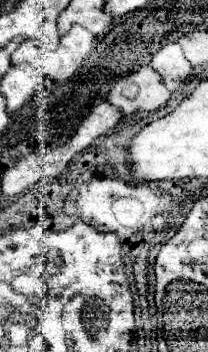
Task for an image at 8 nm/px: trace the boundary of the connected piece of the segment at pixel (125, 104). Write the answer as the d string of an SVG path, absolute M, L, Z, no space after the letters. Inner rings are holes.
M144 65L120 77L108 91L106 101L118 107L124 115L130 115L136 111L156 111L166 105L168 99L170 93L160 75L150 65Z

